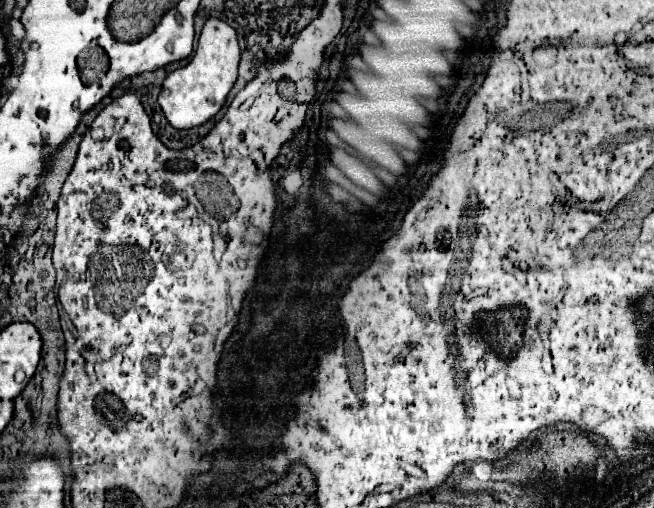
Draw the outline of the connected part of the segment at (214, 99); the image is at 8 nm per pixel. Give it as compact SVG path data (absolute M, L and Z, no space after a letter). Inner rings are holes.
M208 18L202 26L202 34L198 40L198 48L192 60L168 72L162 84L162 92L158 96L158 104L164 110L166 120L182 130L194 128L208 122L216 112L224 106L224 100L238 78L238 62L240 62L240 46L236 38L236 30L222 22L220 18Z

